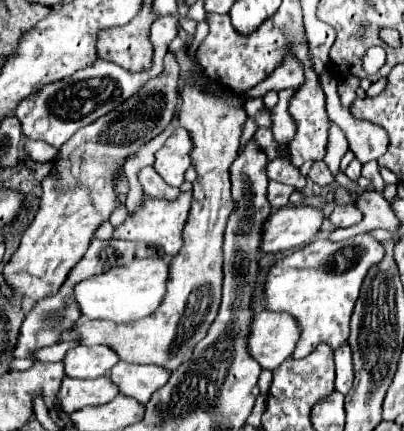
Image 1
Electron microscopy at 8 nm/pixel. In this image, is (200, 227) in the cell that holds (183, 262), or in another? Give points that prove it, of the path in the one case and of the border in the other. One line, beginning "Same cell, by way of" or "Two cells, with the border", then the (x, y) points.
Same cell, by way of (197, 248)

